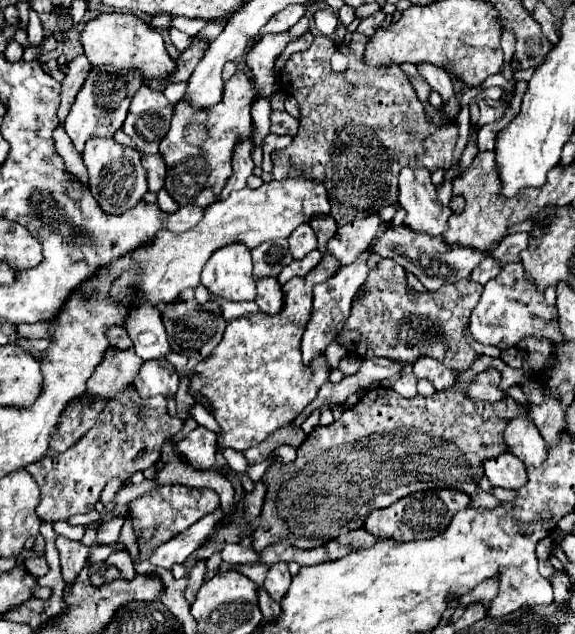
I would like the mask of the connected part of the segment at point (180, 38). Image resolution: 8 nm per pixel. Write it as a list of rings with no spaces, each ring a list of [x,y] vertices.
[[[170,29],[170,41],[174,43],[174,47],[178,51],[184,51],[188,45],[190,45],[190,37],[178,29]]]

